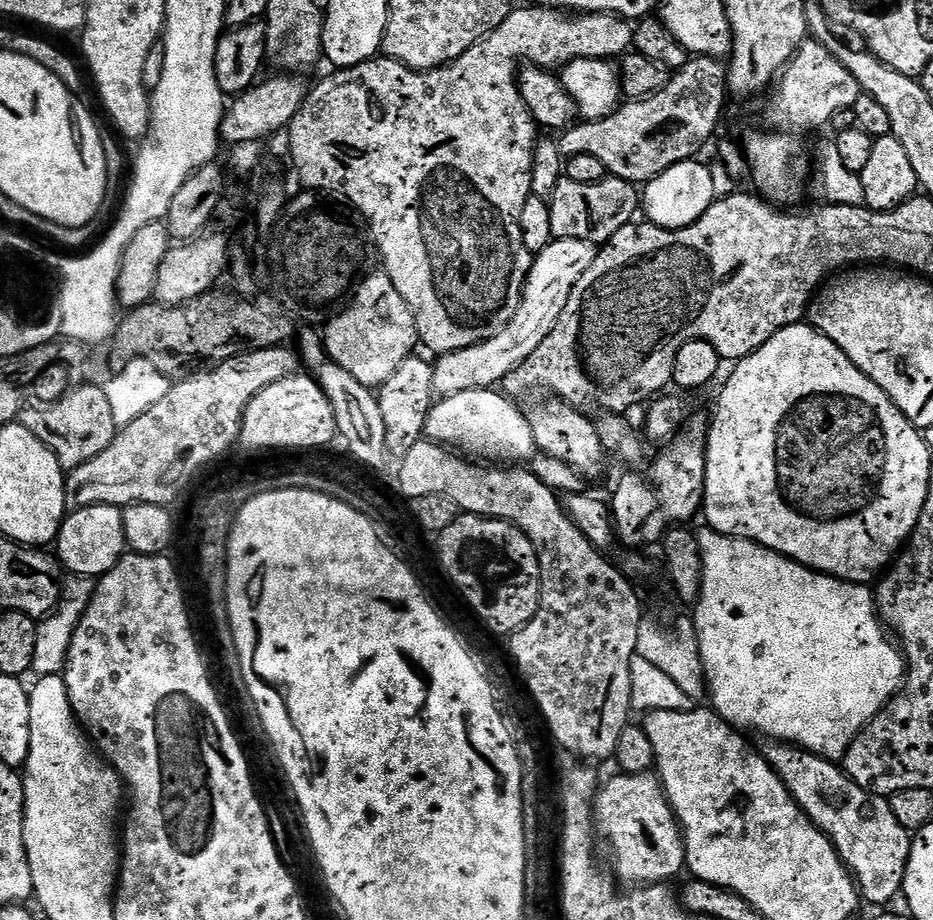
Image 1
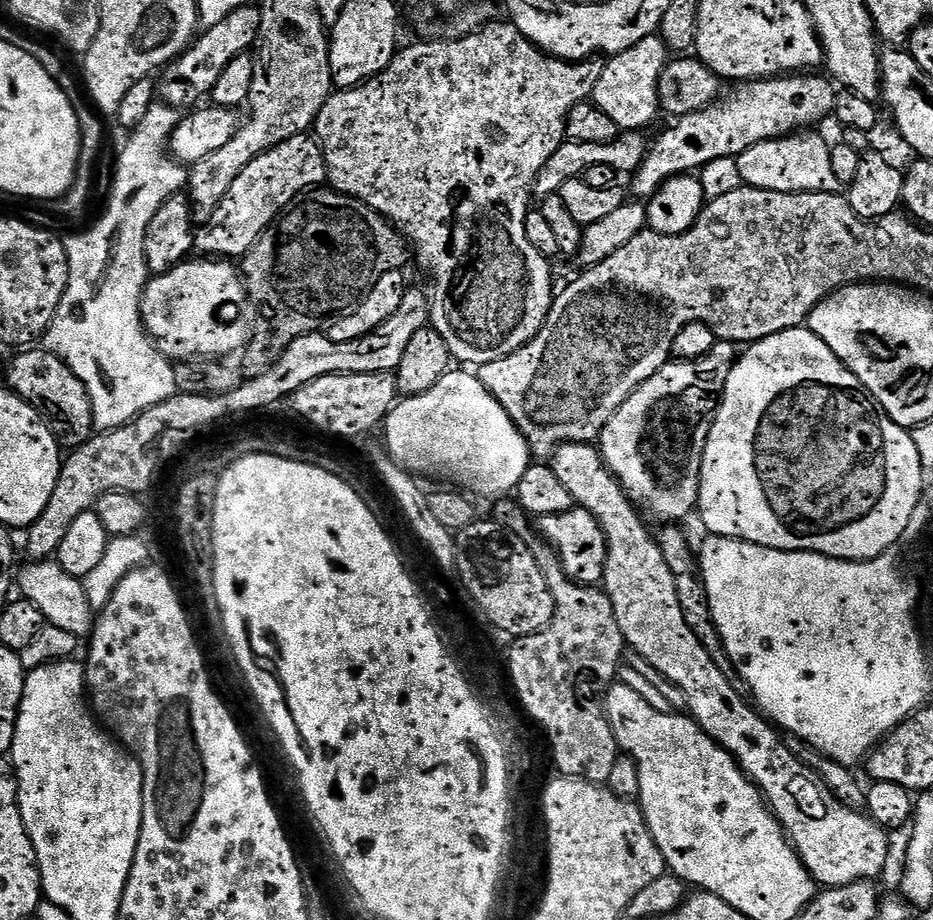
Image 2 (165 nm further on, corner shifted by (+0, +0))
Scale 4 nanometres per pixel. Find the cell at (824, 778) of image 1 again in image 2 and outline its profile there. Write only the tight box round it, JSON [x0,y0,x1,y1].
[550,442,889,888]

